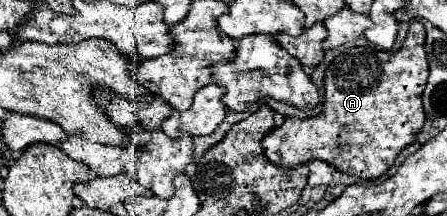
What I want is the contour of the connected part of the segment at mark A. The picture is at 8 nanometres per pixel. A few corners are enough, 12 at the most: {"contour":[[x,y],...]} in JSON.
{"contour":[[415,19],[397,53],[337,55],[317,117],[261,141],[283,167],[379,177],[425,123]]}

